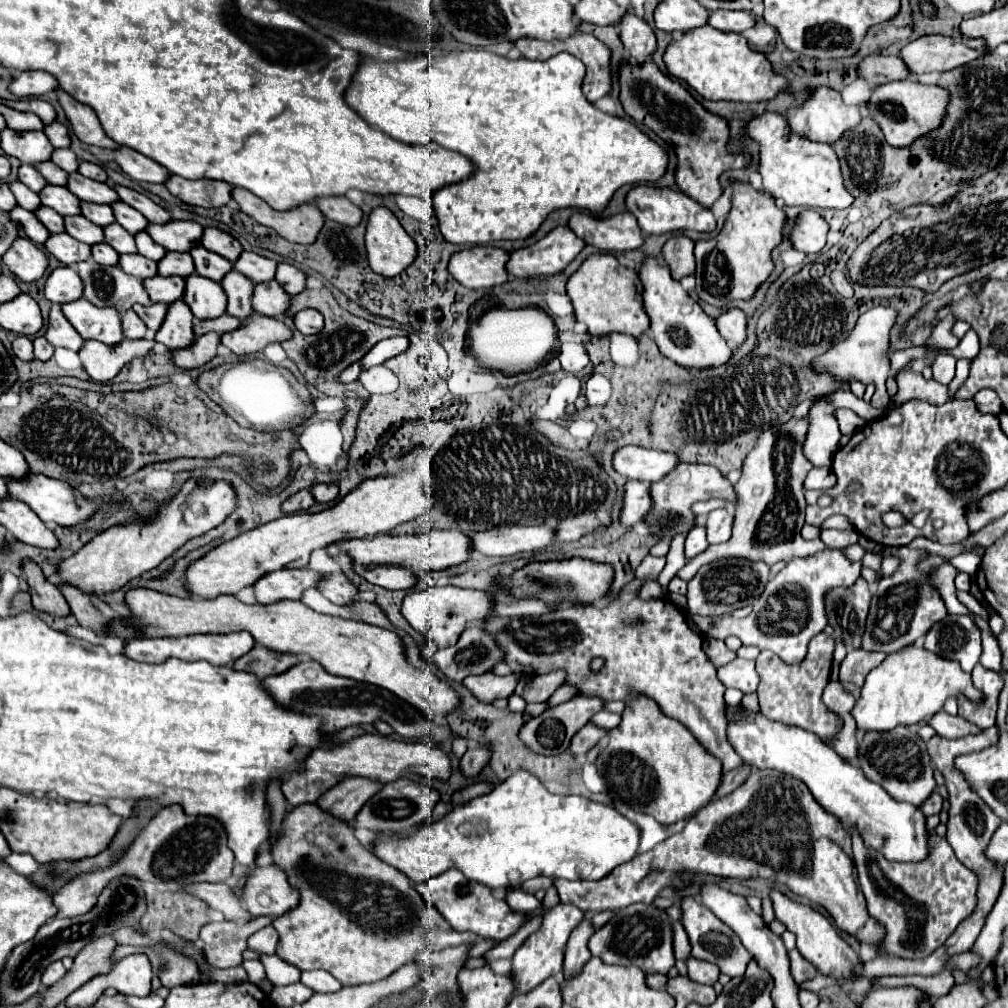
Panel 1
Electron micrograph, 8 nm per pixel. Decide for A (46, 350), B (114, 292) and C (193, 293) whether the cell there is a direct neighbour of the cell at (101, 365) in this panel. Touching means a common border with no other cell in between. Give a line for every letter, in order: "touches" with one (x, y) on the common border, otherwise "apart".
A: apart
B: apart
C: apart

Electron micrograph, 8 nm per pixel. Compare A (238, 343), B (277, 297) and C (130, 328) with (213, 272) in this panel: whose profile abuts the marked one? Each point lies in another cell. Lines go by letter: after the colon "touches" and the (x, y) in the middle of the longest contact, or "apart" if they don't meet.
A: apart
B: apart
C: apart

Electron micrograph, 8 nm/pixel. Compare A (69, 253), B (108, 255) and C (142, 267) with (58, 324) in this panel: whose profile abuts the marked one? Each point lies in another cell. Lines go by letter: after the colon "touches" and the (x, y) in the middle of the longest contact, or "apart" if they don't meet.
A: apart
B: apart
C: apart

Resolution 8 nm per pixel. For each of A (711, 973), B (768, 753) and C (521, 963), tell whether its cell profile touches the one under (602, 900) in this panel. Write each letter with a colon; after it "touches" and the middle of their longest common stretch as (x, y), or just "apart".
A: apart
B: touches (817, 800)
C: touches (573, 905)

